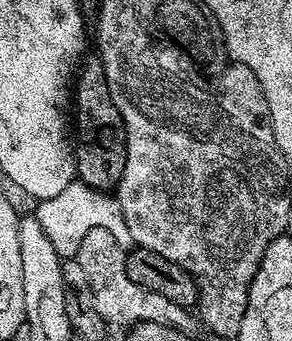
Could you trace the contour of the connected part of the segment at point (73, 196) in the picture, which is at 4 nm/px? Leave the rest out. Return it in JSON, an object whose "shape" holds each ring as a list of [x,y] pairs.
{"shape":[[[73,182],[62,190],[62,194],[54,194],[54,198],[46,198],[37,203],[34,211],[35,218],[42,222],[42,230],[46,230],[46,238],[54,245],[54,250],[62,258],[75,257],[78,246],[82,246],[82,238],[90,234],[95,228],[105,228],[114,234],[118,246],[128,250],[133,247],[130,226],[126,226],[126,218],[120,209],[120,202],[115,195],[99,188],[92,188],[89,184]]]}

